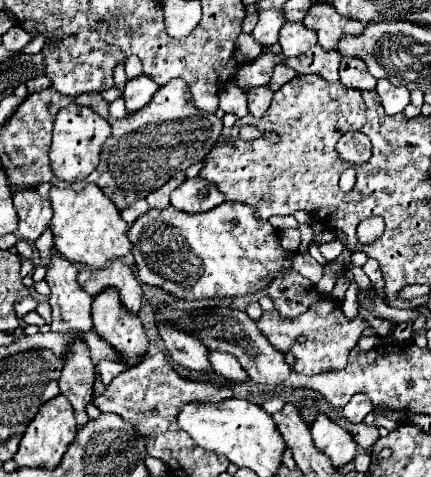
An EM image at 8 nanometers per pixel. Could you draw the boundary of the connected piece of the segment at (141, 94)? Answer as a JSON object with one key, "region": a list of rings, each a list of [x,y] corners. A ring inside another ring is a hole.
{"region":[[[140,75],[140,77],[132,79],[132,81],[128,81],[126,89],[124,89],[126,111],[134,113],[134,111],[142,109],[152,99],[156,89],[158,89],[158,85],[148,75]]]}

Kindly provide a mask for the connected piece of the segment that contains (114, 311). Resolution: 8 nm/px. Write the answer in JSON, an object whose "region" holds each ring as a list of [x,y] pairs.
{"region":[[[104,289],[92,303],[94,331],[124,357],[124,365],[138,365],[148,351],[150,339],[138,315],[126,311],[116,289]]]}

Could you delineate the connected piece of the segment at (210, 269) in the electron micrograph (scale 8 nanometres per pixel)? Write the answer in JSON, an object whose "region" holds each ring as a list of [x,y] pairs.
{"region":[[[224,201],[216,209],[210,209],[206,213],[196,213],[196,215],[176,211],[174,207],[168,207],[162,211],[150,209],[130,227],[128,239],[134,245],[132,255],[136,259],[140,281],[152,287],[160,287],[166,293],[186,301],[248,295],[252,285],[258,285],[264,281],[268,281],[270,285],[272,277],[276,277],[276,273],[282,269],[294,269],[300,275],[308,277],[312,283],[318,283],[322,277],[322,265],[318,265],[316,259],[310,257],[310,253],[284,249],[280,245],[278,231],[268,221],[260,219],[250,205],[244,205],[244,203]]]}

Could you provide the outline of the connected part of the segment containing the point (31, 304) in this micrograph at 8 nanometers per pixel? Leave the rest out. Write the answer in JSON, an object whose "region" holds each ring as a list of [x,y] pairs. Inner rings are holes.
{"region":[[[24,297],[24,299],[20,299],[20,301],[16,301],[16,313],[18,313],[18,317],[24,317],[26,313],[30,313],[30,311],[34,311],[36,309],[36,299],[34,297]]]}

